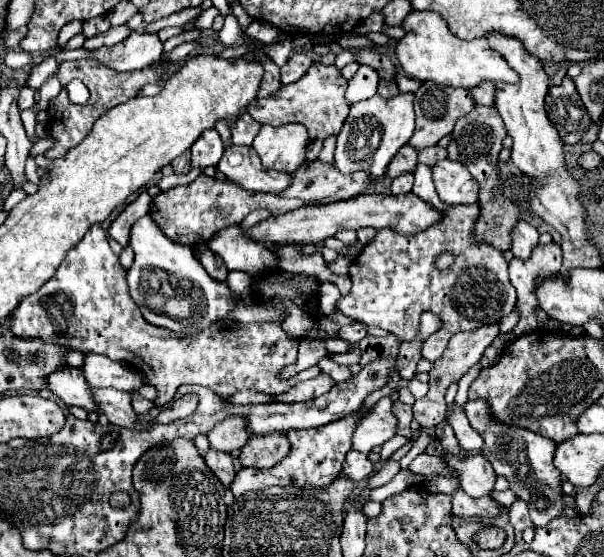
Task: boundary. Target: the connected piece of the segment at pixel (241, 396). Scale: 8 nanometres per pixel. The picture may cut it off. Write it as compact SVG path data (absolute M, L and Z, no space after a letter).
M237 391L231 401L235 405L251 405L251 403L271 403L275 401L271 395L265 395L265 393L257 393L257 391Z

